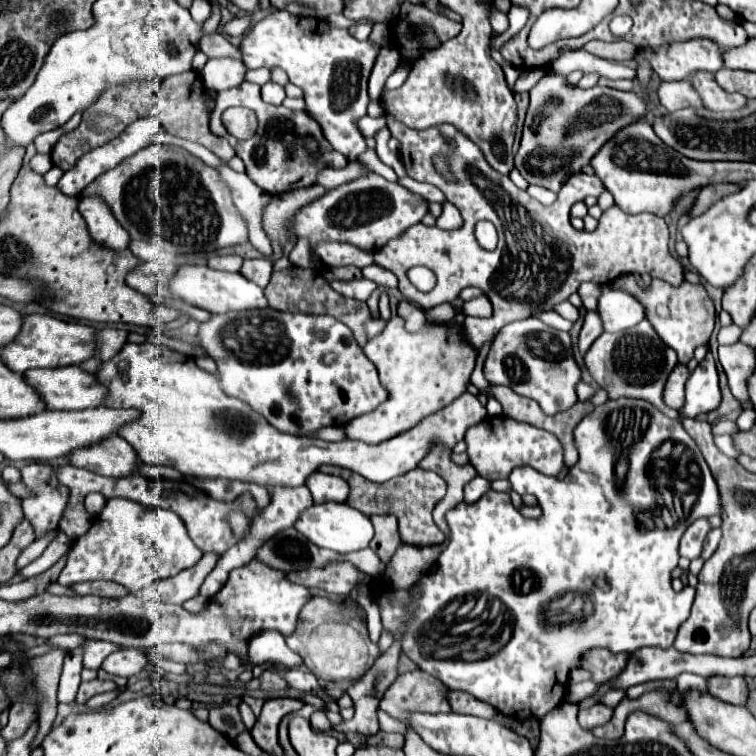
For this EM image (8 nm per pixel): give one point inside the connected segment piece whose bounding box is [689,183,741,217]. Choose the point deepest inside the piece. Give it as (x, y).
(708, 195)

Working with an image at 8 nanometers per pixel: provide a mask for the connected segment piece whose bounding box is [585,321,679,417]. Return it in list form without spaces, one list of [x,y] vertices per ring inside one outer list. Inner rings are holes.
[[[641,321],[629,331],[623,333],[603,333],[593,341],[585,355],[585,367],[589,375],[597,381],[601,389],[607,391],[609,399],[619,397],[639,397],[645,401],[651,401],[655,407],[659,407],[669,417],[679,417],[675,409],[669,409],[663,403],[663,387],[671,373],[671,369],[677,363],[677,355],[673,349],[669,349],[659,335],[653,331],[653,327],[647,321]]]

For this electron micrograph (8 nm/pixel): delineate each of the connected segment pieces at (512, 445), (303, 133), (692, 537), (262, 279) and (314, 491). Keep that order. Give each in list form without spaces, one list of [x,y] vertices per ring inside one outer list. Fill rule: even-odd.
[[[505,415],[485,417],[479,425],[469,427],[465,433],[465,443],[471,465],[489,481],[507,479],[515,467],[523,465],[529,465],[543,475],[557,475],[563,469],[563,447],[555,435]]]
[[[243,81],[237,87],[219,91],[217,107],[211,113],[211,131],[213,133],[225,133],[225,137],[231,143],[231,147],[235,149],[235,153],[243,159],[243,163],[247,167],[247,175],[253,179],[253,183],[257,183],[263,191],[267,191],[271,195],[309,187],[315,183],[315,177],[321,169],[347,165],[347,159],[329,145],[319,123],[315,123],[315,119],[311,115],[307,115],[305,111],[291,111],[283,105],[265,103],[261,99],[259,85],[255,85],[255,83]],[[233,105],[249,107],[255,111],[259,127],[251,139],[237,141],[237,139],[231,139],[231,135],[225,131],[225,127],[221,123],[221,113]],[[297,137],[299,137],[299,143],[297,143]]]
[[[697,519],[683,535],[681,545],[679,545],[679,555],[687,557],[687,559],[697,559],[703,547],[703,541],[709,533],[709,521],[707,519]]]
[[[259,257],[259,259],[245,259],[239,273],[247,279],[251,279],[253,283],[257,283],[259,287],[265,287],[269,283],[273,271],[273,259],[269,257]]]
[[[315,471],[311,477],[307,477],[305,485],[309,487],[315,503],[327,503],[327,501],[343,503],[347,499],[347,493],[349,493],[347,483],[341,477],[327,475],[321,471]]]

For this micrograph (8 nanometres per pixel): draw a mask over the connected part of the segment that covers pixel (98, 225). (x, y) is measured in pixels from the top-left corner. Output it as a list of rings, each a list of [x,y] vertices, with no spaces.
[[[95,195],[81,197],[79,199],[79,213],[87,221],[93,241],[97,241],[103,247],[111,247],[115,251],[127,249],[129,235],[119,225],[119,221],[115,221],[111,209],[107,209],[107,205],[101,197],[95,197]]]

